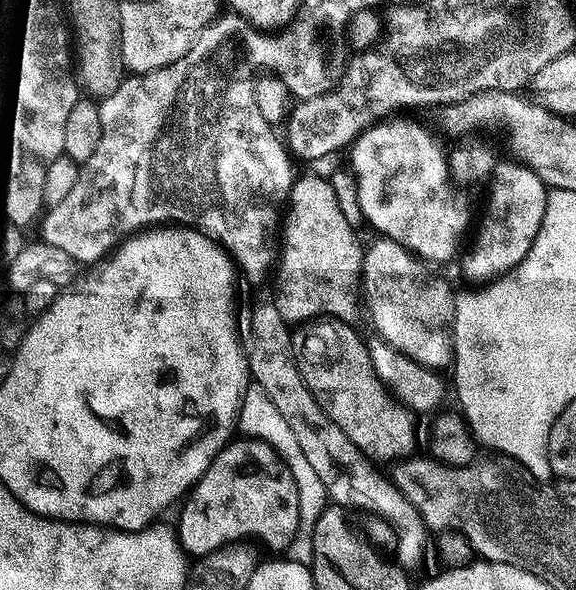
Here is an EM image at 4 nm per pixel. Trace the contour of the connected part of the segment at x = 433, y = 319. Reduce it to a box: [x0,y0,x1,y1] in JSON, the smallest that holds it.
[361,236,453,371]

